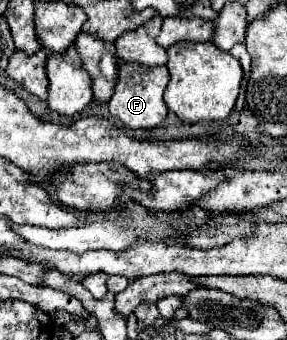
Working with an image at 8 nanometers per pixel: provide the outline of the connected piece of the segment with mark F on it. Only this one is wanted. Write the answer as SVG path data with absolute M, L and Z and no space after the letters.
M125 62L119 66L119 82L115 86L115 94L109 100L109 112L113 118L121 120L127 128L155 128L167 116L167 106L163 100L165 86L169 82L169 72L165 66L141 66L135 62Z

